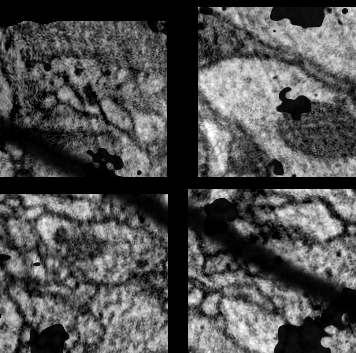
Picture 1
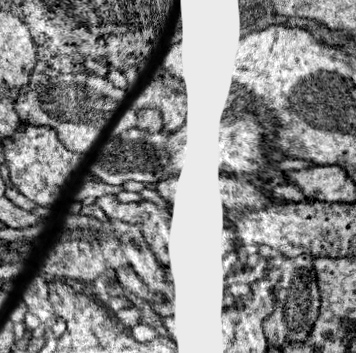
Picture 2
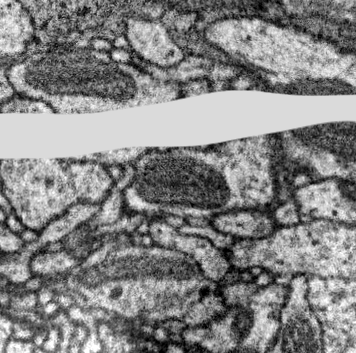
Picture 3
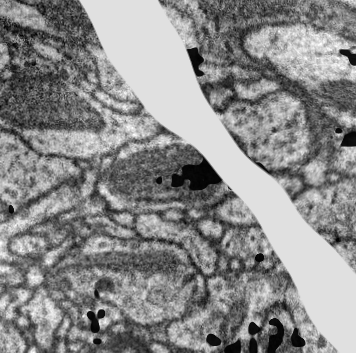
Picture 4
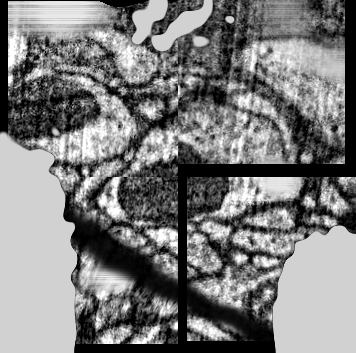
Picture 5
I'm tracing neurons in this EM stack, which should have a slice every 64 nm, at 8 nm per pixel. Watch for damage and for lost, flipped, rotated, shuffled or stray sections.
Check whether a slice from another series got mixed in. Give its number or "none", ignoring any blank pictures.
none

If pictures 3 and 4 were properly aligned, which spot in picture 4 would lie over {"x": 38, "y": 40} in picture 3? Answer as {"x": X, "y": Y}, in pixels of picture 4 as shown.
{"x": 16, "y": 69}

